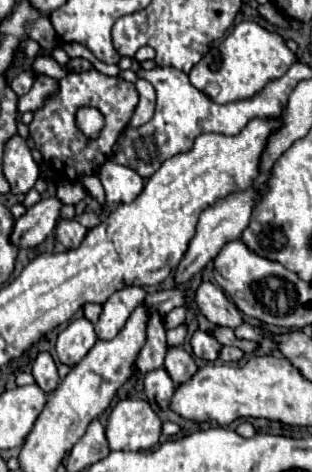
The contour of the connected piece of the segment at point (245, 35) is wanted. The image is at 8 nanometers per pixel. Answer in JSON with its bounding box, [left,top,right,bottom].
[189,22,295,104]

